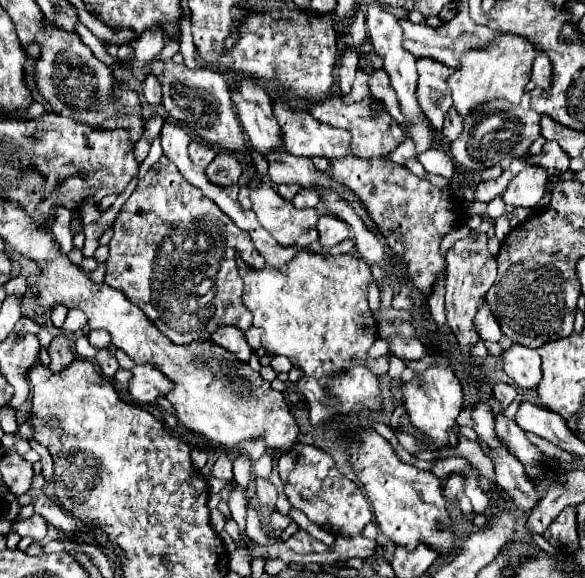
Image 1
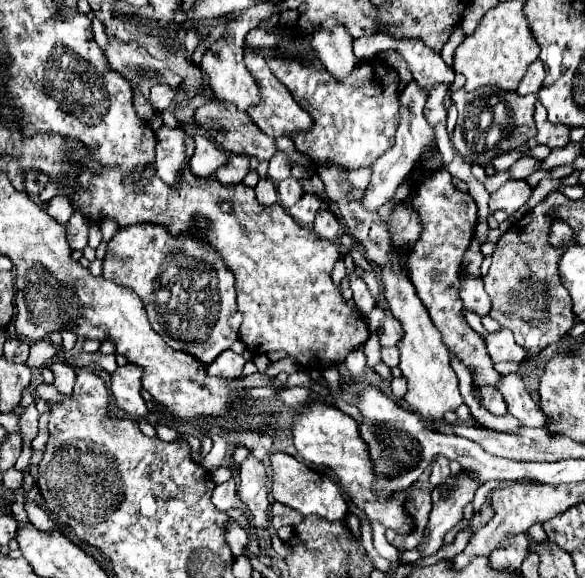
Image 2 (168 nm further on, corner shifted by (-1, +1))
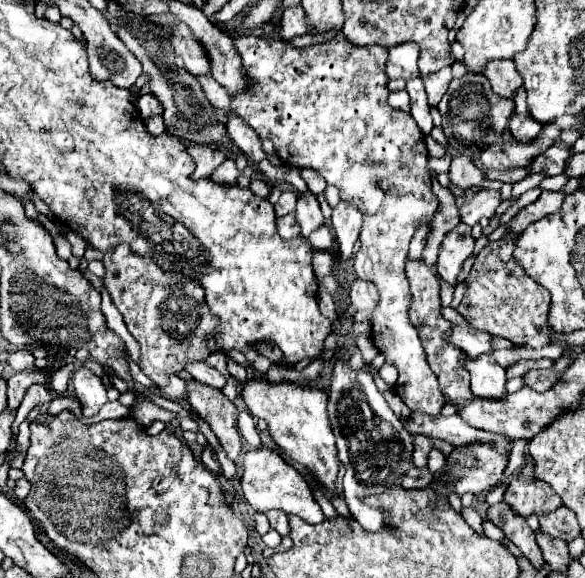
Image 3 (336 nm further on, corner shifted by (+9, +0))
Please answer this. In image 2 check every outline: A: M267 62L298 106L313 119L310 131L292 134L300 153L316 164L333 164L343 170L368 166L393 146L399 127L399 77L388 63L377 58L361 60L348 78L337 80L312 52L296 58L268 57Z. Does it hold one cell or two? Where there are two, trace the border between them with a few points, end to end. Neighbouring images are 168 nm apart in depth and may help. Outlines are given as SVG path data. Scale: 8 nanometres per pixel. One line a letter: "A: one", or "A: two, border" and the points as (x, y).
A: one

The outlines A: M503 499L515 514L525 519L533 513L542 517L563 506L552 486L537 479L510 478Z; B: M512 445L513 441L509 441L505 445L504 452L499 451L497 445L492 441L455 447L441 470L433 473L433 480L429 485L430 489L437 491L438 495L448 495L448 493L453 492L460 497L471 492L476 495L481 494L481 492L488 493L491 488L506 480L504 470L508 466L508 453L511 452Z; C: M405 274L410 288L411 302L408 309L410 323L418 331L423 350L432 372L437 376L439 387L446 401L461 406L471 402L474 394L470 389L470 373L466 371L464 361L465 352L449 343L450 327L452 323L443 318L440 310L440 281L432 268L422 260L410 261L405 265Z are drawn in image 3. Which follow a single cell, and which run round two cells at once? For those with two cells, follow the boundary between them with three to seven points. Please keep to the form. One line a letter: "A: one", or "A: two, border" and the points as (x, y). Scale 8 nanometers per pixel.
A: one
B: one
C: one

